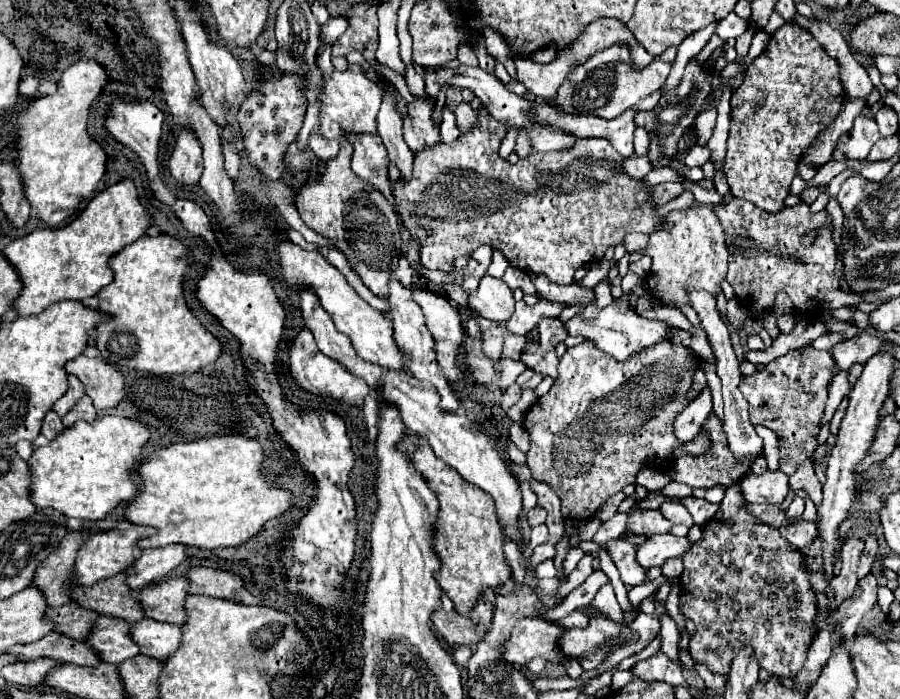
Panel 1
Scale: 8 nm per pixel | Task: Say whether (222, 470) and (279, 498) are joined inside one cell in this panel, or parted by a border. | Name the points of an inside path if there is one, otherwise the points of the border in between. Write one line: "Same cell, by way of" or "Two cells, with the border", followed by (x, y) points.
Same cell, by way of (251, 482)

